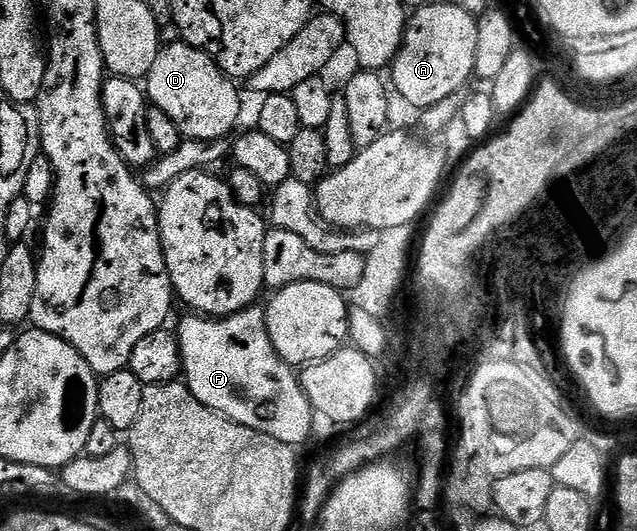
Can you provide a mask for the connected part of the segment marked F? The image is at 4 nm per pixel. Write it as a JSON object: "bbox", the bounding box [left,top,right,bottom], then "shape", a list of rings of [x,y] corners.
{"bbox":[175,303,315,447],"shape":[[[254,303],[241,313],[229,317],[210,319],[204,315],[185,315],[181,326],[175,329],[177,342],[181,345],[181,367],[183,380],[190,391],[207,408],[222,413],[227,419],[255,431],[263,431],[279,443],[294,447],[301,444],[313,433],[315,410],[310,405],[305,390],[301,388],[294,366],[288,365],[275,351],[269,333],[265,329],[265,310]]]}

